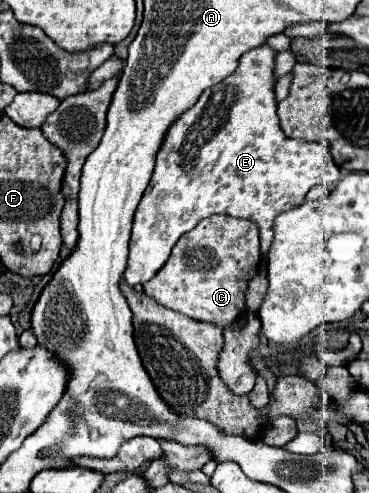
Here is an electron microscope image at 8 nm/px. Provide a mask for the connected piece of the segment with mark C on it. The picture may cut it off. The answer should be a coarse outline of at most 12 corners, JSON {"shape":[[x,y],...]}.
{"shape":[[213,215],[143,285],[227,327],[245,315],[259,227]]}

